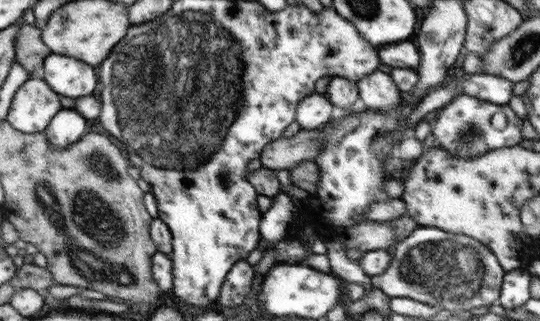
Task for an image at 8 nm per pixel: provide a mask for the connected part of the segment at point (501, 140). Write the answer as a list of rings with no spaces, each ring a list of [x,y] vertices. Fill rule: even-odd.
[[[460,92],[440,111],[437,120],[430,128],[430,135],[435,138],[436,146],[462,158],[477,157],[485,152],[502,147],[517,146],[521,141],[521,119],[507,107],[507,104],[495,105],[482,98],[471,97],[470,94]],[[499,109],[499,119],[502,125],[499,129],[493,127],[491,119]]]

